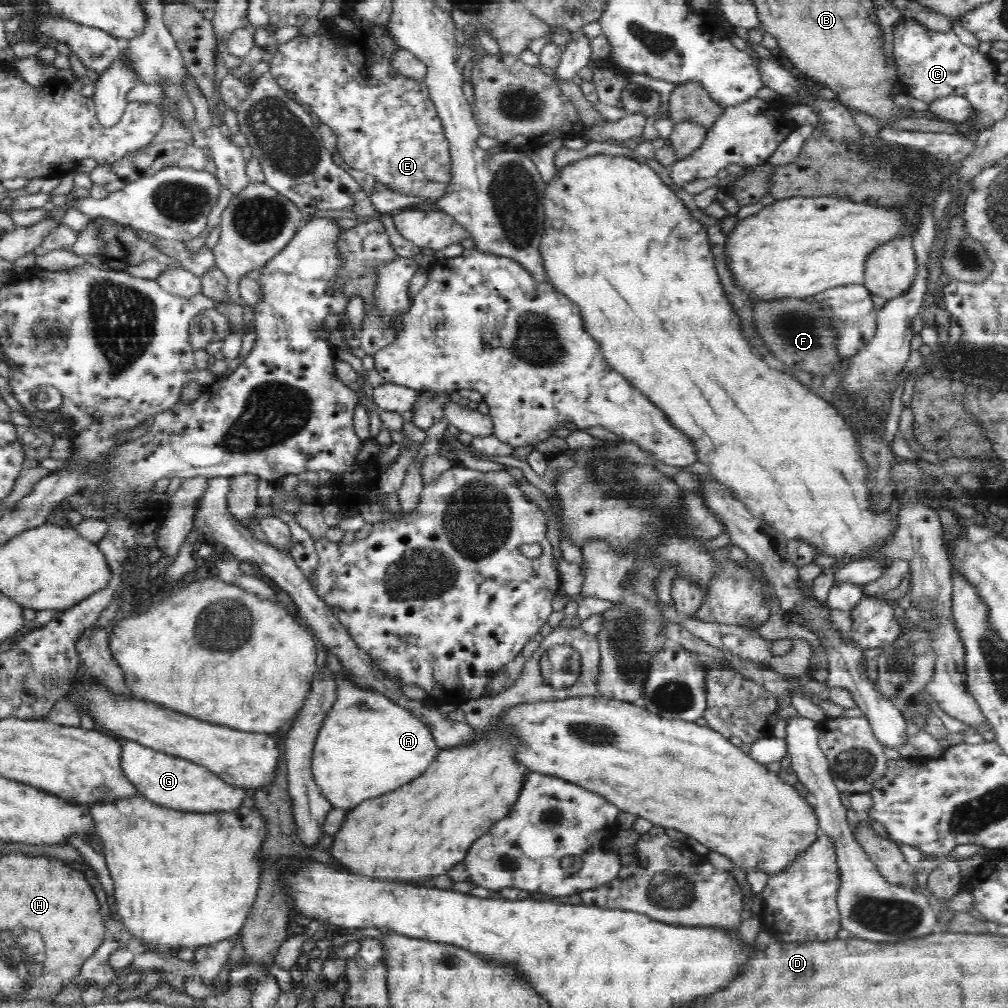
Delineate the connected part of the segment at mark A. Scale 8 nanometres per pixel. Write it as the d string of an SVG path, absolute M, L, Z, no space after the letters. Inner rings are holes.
M330 650L327 652L325 666L334 673L334 681L338 685L336 702L324 716L324 722L318 730L310 763L312 763L312 776L315 783L326 800L336 808L353 809L368 798L376 798L386 792L392 792L402 784L414 780L416 776L424 774L424 770L432 764L432 760L440 750L428 725L412 711L402 708L386 695L360 688L352 681L348 681L344 676L340 659L336 658Z

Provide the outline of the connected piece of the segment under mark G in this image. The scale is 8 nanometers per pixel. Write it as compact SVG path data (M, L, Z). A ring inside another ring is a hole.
M123 740L120 766L141 796L154 804L182 812L230 812L248 802L241 788L226 784L216 773L191 760L158 752L132 740Z

